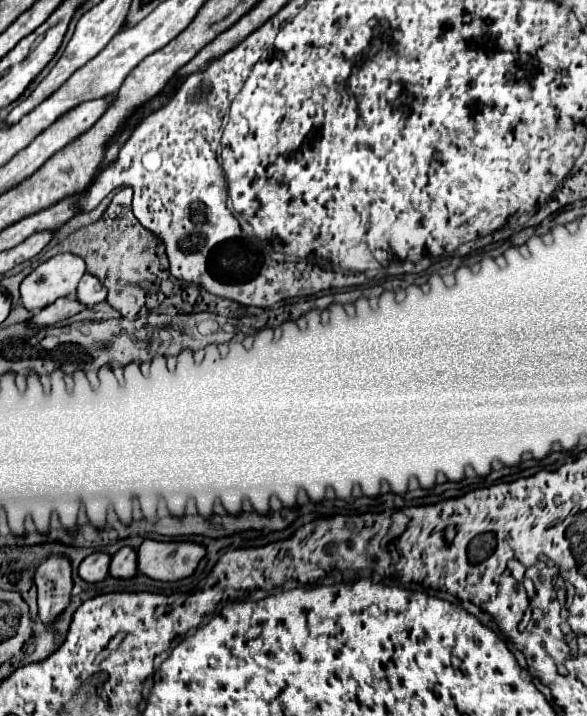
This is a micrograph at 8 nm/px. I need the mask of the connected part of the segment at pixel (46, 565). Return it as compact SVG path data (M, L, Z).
M50 554L34 572L38 588L38 612L42 622L56 618L70 602L72 590L70 560L62 554Z

